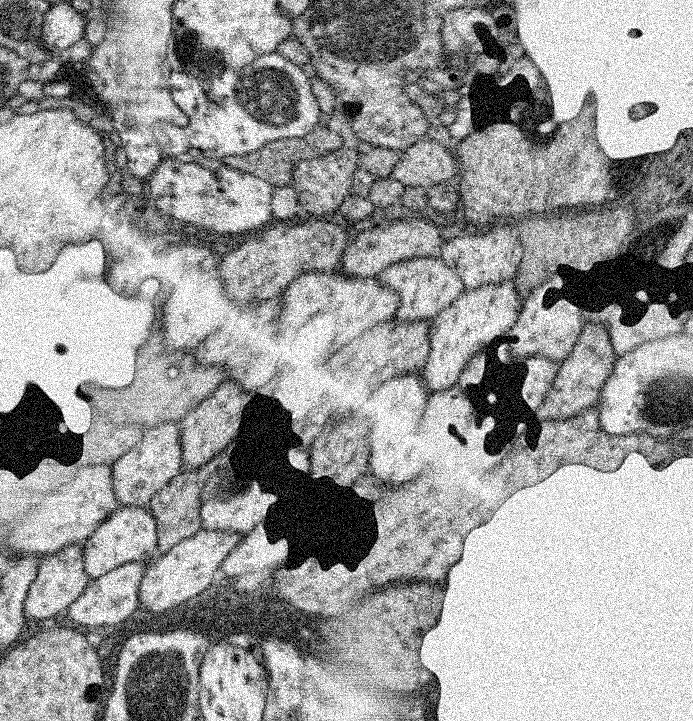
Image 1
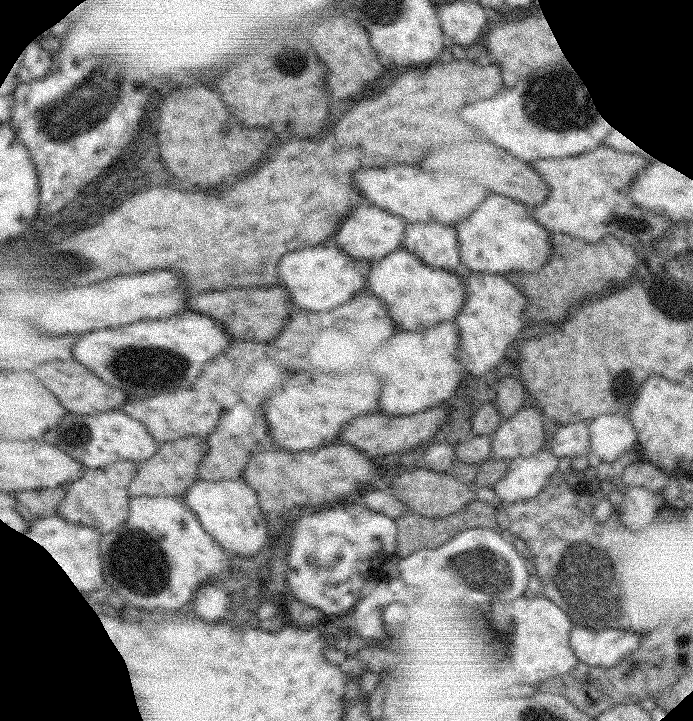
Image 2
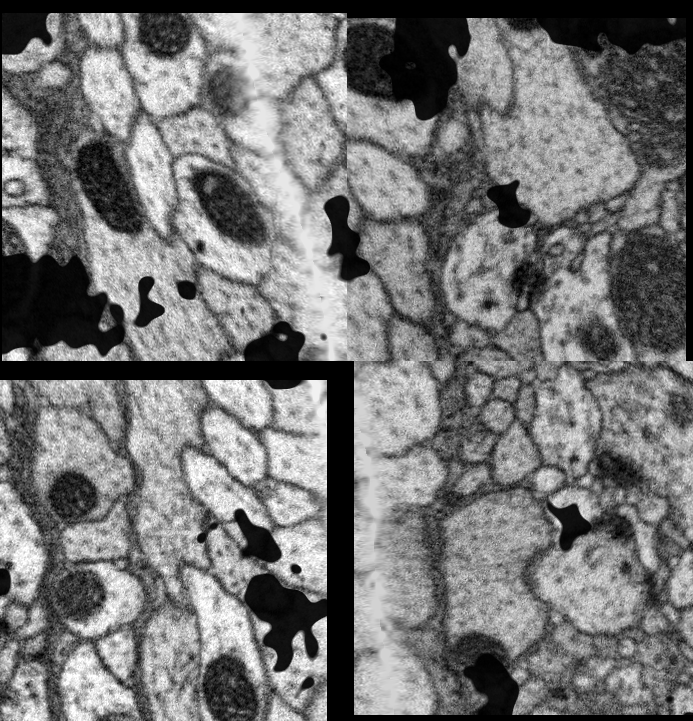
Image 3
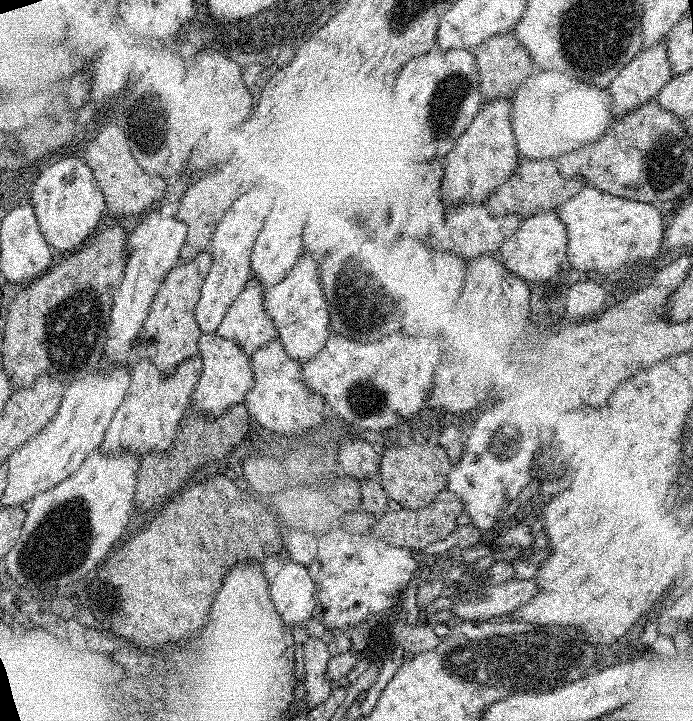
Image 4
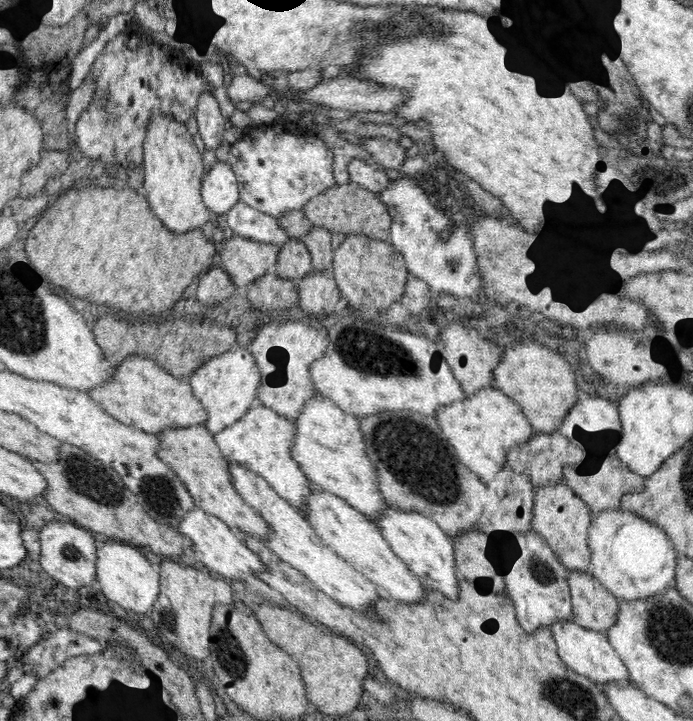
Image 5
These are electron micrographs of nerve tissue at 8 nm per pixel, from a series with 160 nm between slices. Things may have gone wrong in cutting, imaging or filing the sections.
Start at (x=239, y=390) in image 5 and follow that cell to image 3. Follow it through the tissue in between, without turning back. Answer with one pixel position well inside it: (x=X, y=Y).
(x=295, y=553)

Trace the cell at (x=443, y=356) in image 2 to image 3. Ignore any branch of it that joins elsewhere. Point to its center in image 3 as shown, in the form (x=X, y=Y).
(x=400, y=401)

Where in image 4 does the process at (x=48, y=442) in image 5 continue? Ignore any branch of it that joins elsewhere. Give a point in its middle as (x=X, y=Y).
(x=25, y=414)

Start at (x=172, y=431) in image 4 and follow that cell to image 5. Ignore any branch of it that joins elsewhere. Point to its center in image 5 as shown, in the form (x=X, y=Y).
(x=136, y=394)

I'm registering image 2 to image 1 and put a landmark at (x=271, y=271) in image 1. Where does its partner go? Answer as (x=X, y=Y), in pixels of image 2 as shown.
(x=317, y=476)

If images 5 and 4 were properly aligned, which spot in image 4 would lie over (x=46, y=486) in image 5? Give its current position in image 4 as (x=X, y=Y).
(x=34, y=319)

